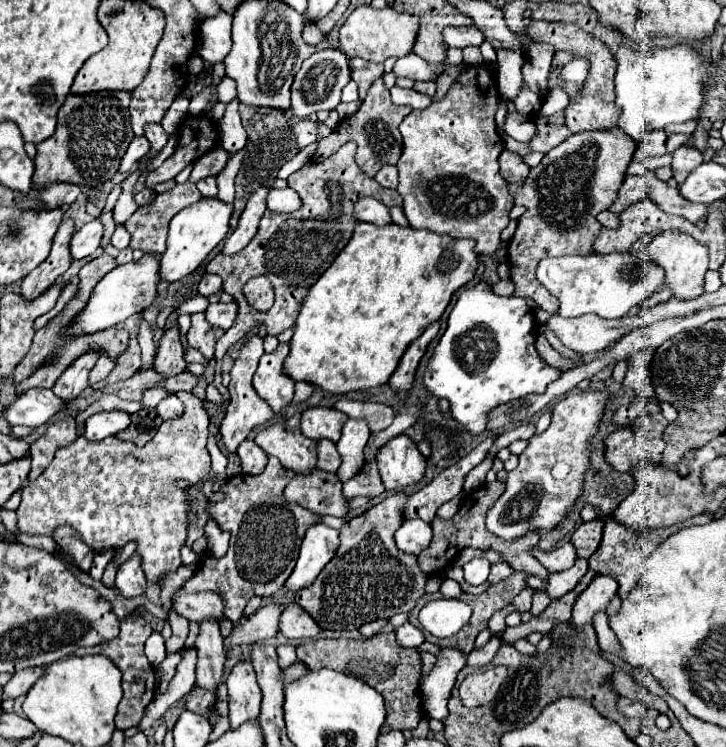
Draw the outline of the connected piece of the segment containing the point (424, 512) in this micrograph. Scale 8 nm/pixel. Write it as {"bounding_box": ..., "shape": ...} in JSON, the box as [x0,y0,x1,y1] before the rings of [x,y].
{"bounding_box":[405,438,493,522],"shape":[[[487,438],[473,452],[463,456],[457,464],[445,468],[427,486],[417,490],[405,506],[405,518],[421,518],[425,522],[431,522],[435,518],[437,508],[447,500],[455,498],[463,490],[463,480],[467,472],[485,460],[491,444],[493,444],[493,438]]]}

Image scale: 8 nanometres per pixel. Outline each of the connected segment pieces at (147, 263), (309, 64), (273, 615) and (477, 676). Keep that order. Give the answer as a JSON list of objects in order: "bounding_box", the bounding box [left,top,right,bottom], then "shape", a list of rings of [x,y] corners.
[{"bounding_box":[69,254,163,334],"shape":[[[143,254],[139,260],[131,260],[123,266],[113,268],[109,274],[105,274],[99,280],[85,310],[75,318],[69,332],[71,334],[83,334],[83,332],[93,334],[93,332],[111,328],[115,324],[121,324],[123,320],[127,320],[133,314],[143,312],[149,304],[155,302],[157,284],[161,280],[163,280],[161,278],[161,254]]]},{"bounding_box":[291,48,351,118],"shape":[[[325,48],[309,56],[291,86],[291,110],[299,118],[307,118],[319,110],[333,110],[341,102],[341,90],[351,82],[349,58],[339,48]]]},{"bounding_box":[225,604,283,650],"shape":[[[267,604],[259,608],[255,614],[247,618],[247,622],[239,624],[229,638],[225,638],[225,650],[237,646],[237,644],[255,644],[273,638],[279,632],[279,618],[283,614],[283,604]]]},{"bounding_box":[459,666,507,708],"shape":[[[489,666],[485,670],[477,670],[475,674],[467,676],[461,682],[461,686],[459,686],[461,702],[469,708],[489,704],[505,680],[507,680],[507,668],[505,666]]]}]

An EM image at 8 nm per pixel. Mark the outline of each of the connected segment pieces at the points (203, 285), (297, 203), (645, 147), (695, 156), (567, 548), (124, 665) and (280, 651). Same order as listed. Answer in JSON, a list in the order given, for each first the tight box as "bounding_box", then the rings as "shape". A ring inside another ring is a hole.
[{"bounding_box":[197,274,223,298],"shape":[[[205,274],[203,280],[201,280],[199,286],[197,286],[199,294],[205,296],[205,298],[209,298],[209,296],[213,296],[213,294],[219,294],[221,288],[223,288],[223,282],[221,282],[221,278],[219,278],[217,274]]]},{"bounding_box":[267,188,301,214],"shape":[[[273,188],[267,198],[267,208],[277,214],[291,214],[301,208],[301,198],[293,188],[283,188],[283,190]]]},{"bounding_box":[635,130,665,160],"shape":[[[653,130],[653,132],[647,132],[643,136],[643,140],[639,142],[637,146],[637,152],[635,152],[635,160],[643,160],[647,156],[657,156],[657,154],[665,154],[665,132],[663,130]]]},{"bounding_box":[671,146,703,184],"shape":[[[681,146],[679,150],[675,150],[671,168],[673,168],[673,178],[677,180],[677,184],[681,184],[701,162],[703,162],[703,154],[697,148]]]},{"bounding_box":[532,542,577,573],"shape":[[[571,542],[563,544],[559,550],[553,550],[553,552],[547,553],[535,546],[532,550],[532,554],[539,559],[549,573],[567,570],[567,568],[571,568],[571,566],[575,564],[575,560],[577,560],[575,546],[573,546]]]},{"bounding_box":[75,612,155,730],"shape":[[[137,612],[137,614],[125,616],[121,620],[121,632],[111,642],[103,642],[103,644],[87,648],[87,650],[75,650],[75,656],[89,656],[89,654],[107,656],[121,670],[121,674],[123,674],[123,692],[125,694],[123,694],[123,700],[119,702],[117,716],[115,716],[115,726],[119,730],[127,730],[131,726],[137,726],[141,716],[143,716],[145,706],[155,698],[155,668],[149,664],[149,660],[147,660],[147,656],[143,652],[143,644],[149,638],[151,632],[153,632],[153,628],[151,628],[149,620],[141,612]]]},{"bounding_box":[277,645,297,669],"shape":[[[281,645],[277,648],[278,664],[281,669],[288,668],[297,661],[296,647],[292,645]]]}]

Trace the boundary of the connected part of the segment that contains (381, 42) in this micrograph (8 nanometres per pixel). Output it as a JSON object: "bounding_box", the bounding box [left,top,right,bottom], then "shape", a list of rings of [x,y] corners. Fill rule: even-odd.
{"bounding_box":[339,6,417,62],"shape":[[[359,6],[349,14],[349,18],[339,30],[339,48],[349,58],[359,56],[369,62],[385,62],[389,56],[401,58],[411,52],[415,44],[415,30],[417,22],[415,18],[411,18],[411,14],[399,14],[391,8],[375,10],[371,6]]]}

